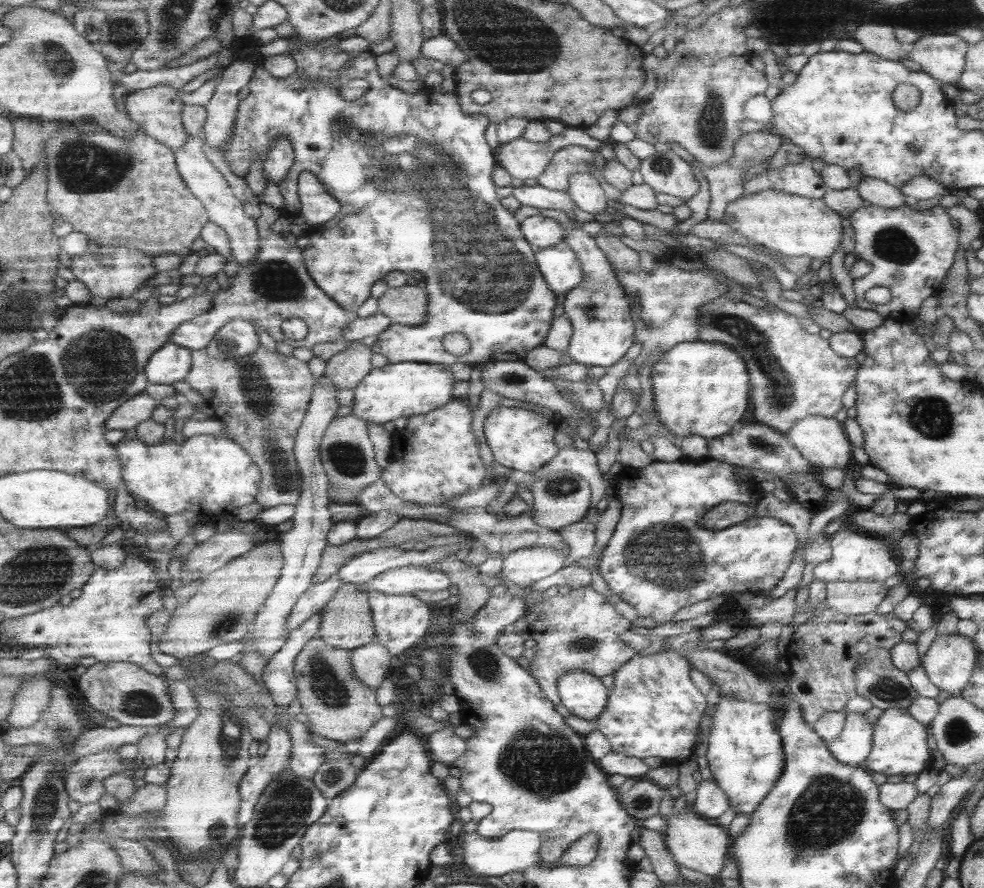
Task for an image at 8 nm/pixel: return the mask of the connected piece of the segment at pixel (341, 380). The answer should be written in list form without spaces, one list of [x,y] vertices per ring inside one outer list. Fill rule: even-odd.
[[[356,341],[328,361],[327,377],[340,389],[356,390],[375,369],[372,358],[374,350],[368,344]]]

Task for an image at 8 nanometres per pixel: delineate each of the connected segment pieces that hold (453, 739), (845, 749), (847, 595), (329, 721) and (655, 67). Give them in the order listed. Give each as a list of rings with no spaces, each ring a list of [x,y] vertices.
[[[454,727],[440,730],[425,738],[428,741],[433,760],[451,766],[454,766],[460,756],[466,754],[469,747],[468,741],[458,736]]]
[[[864,713],[846,714],[842,732],[828,743],[831,755],[850,766],[861,765],[872,750],[874,725]]]
[[[839,579],[826,584],[824,608],[834,609],[842,616],[858,616],[873,613],[888,589],[882,582],[845,582]]]
[[[318,636],[298,656],[295,671],[302,711],[308,716],[316,734],[338,742],[356,744],[384,718],[377,690],[356,676],[352,651],[339,650]]]
[[[747,4],[733,8],[726,6],[706,18],[700,28],[686,32],[682,40],[676,42],[674,50],[666,51],[665,60],[658,59],[652,53],[645,55],[642,60],[643,70],[646,74],[651,72],[656,75],[657,87],[647,99],[639,103],[643,106],[641,116],[631,126],[636,138],[653,145],[654,142],[678,142],[700,162],[702,168],[726,164],[733,155],[734,143],[743,135],[739,124],[744,120],[744,108],[748,100],[764,95],[769,86],[763,72],[758,72],[751,64],[754,55],[748,51],[748,37],[744,34],[744,28],[752,24],[755,15]]]

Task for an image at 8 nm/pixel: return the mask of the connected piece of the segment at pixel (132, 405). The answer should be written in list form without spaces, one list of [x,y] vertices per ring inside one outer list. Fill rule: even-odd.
[[[150,394],[136,395],[125,402],[109,420],[110,430],[134,430],[143,422],[152,420],[156,408],[163,405],[162,399],[152,398]]]

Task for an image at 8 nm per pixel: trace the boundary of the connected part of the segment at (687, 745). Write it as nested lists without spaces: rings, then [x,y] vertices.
[[[662,650],[653,656],[638,656],[635,655],[629,662],[626,662],[621,668],[613,674],[614,675],[614,686],[612,690],[608,691],[608,702],[606,703],[605,710],[598,715],[595,722],[595,727],[609,740],[611,750],[618,752],[626,756],[632,756],[636,758],[648,758],[648,756],[658,756],[658,758],[664,759],[664,764],[680,765],[684,760],[689,760],[693,756],[693,751],[698,738],[699,726],[702,720],[704,710],[708,706],[708,700],[706,695],[702,694],[691,679],[690,671],[692,665],[686,657],[682,657],[682,653],[676,653],[668,650]]]

